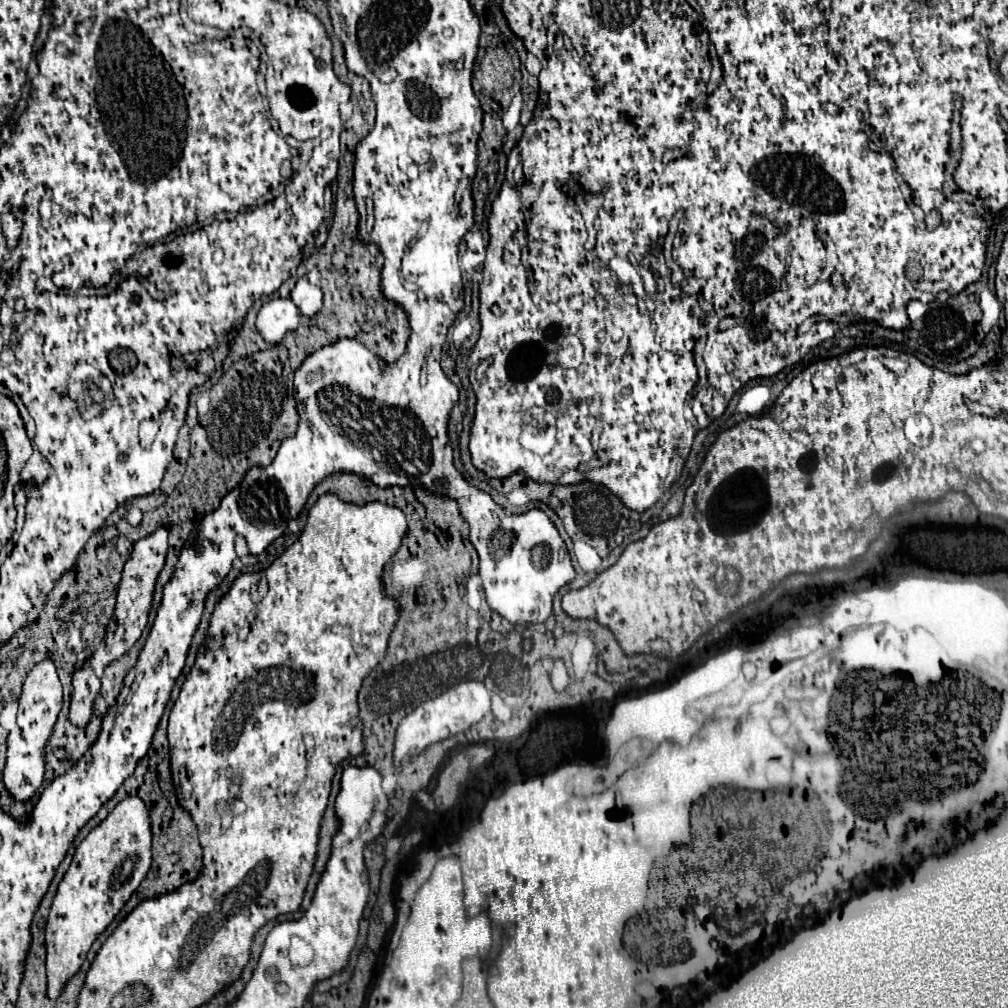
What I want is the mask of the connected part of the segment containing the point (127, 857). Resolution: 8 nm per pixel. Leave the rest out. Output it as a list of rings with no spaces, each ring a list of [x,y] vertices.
[[[137,796],[121,800],[115,810],[89,832],[89,836],[77,846],[71,868],[67,870],[63,882],[59,884],[57,896],[51,906],[51,914],[45,926],[45,948],[47,948],[47,996],[51,1000],[59,998],[65,990],[65,984],[79,972],[91,944],[105,932],[105,928],[119,914],[119,908],[125,906],[129,896],[135,892],[135,886],[147,876],[151,866],[151,824],[147,808]]]

